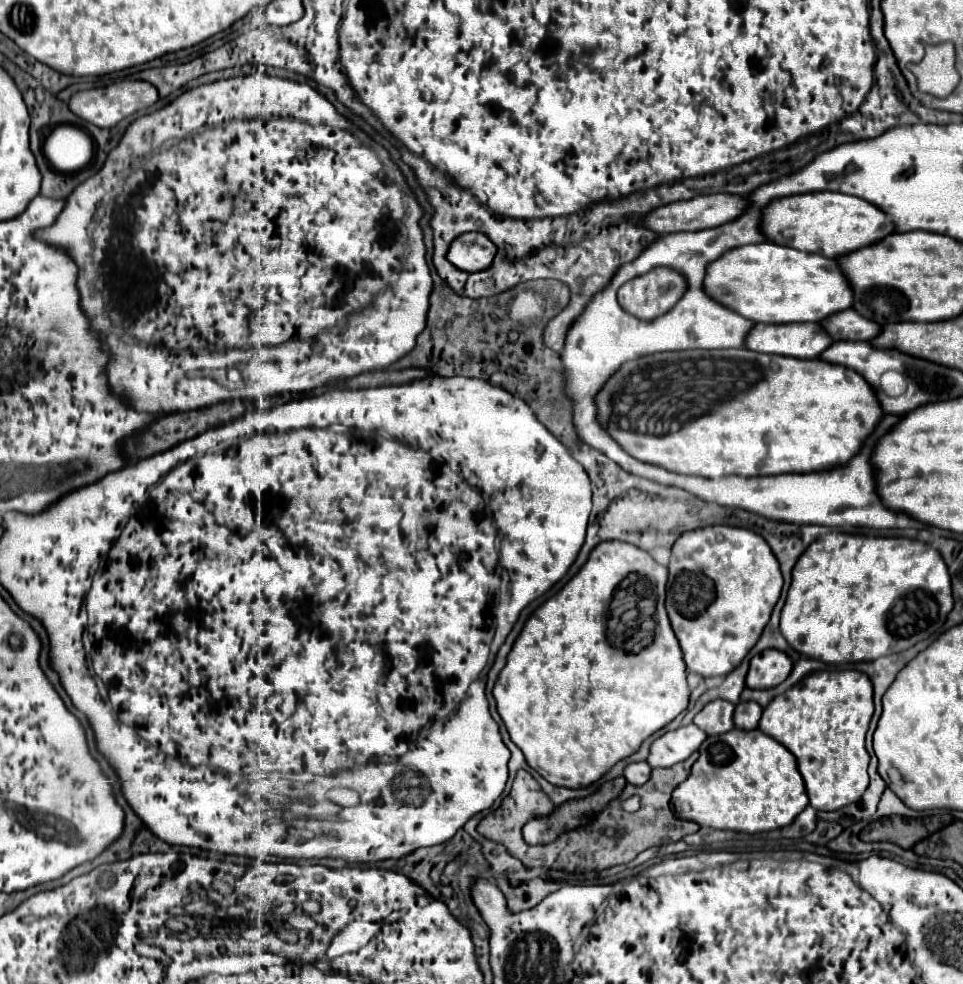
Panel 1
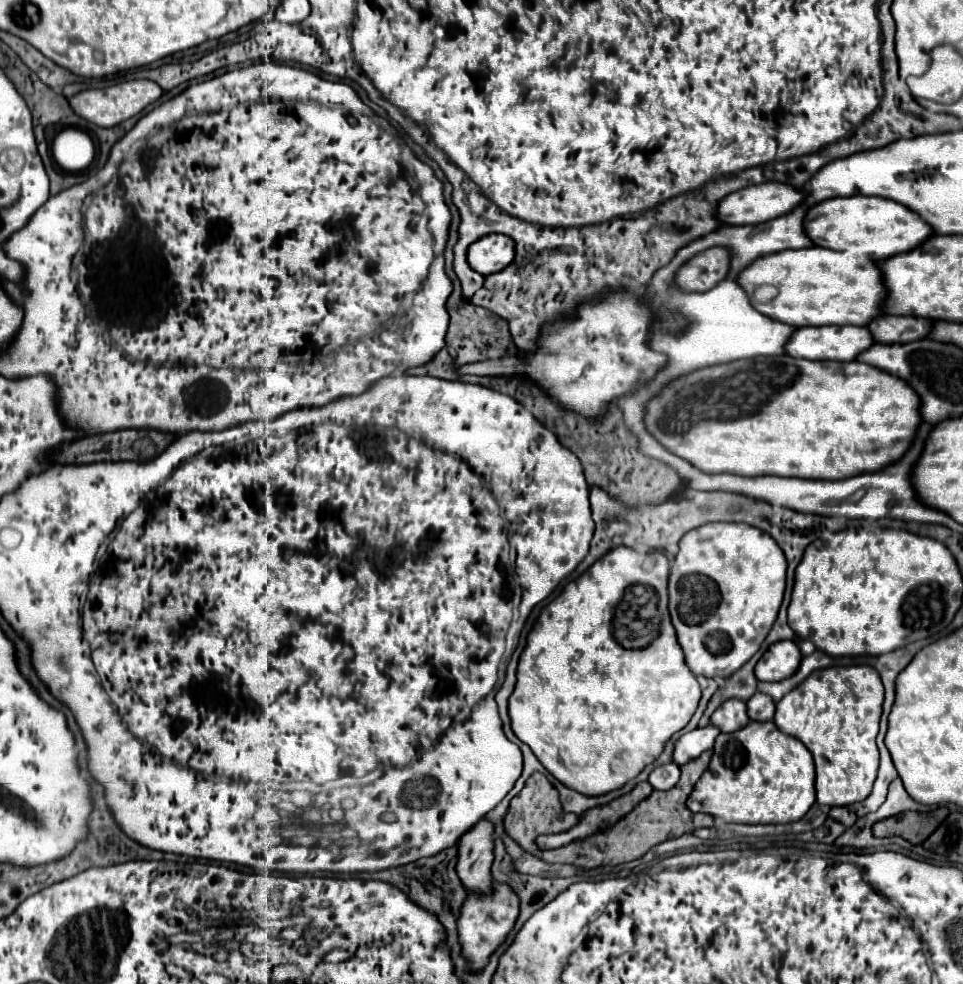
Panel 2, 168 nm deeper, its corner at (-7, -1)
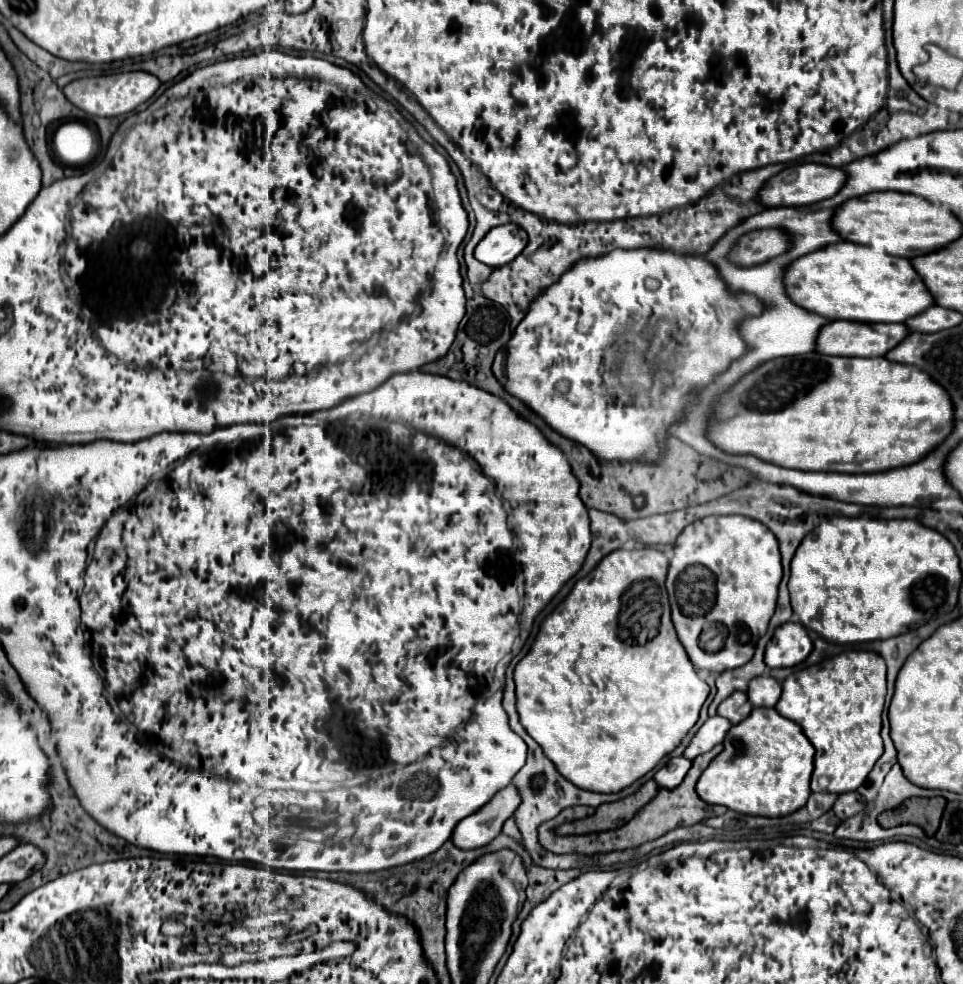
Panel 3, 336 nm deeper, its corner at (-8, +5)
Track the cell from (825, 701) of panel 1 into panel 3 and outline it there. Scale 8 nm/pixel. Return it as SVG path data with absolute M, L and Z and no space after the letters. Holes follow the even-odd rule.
M874 651L842 653L822 663L816 663L812 667L798 669L786 677L786 681L782 683L782 697L776 703L776 709L782 717L796 721L816 749L814 773L810 783L812 791L820 791L818 787L820 775L826 775L830 779L826 787L828 793L856 791L858 785L866 781L868 773L872 771L874 763L880 759L884 751L882 737L880 737L880 729L882 729L880 715L884 707L884 697L886 697L886 665L884 659Z

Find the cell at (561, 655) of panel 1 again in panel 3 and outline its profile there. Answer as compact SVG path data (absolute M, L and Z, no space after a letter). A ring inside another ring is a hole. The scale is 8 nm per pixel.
M618 549L608 553L546 617L530 653L514 669L522 727L538 741L558 773L580 789L618 793L644 777L680 745L696 725L708 697L710 687L698 677L676 637L664 579L666 555L658 549Z

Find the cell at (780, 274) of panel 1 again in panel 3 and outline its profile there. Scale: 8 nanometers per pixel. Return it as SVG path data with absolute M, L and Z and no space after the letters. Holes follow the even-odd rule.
M836 243L796 259L786 275L788 295L804 309L830 319L862 323L904 323L934 305L934 297L910 259L874 251L866 245Z

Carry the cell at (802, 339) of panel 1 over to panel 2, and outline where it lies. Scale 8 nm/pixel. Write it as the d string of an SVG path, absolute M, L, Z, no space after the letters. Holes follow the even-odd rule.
M799 327L787 339L785 353L811 361L853 361L873 343L865 327Z

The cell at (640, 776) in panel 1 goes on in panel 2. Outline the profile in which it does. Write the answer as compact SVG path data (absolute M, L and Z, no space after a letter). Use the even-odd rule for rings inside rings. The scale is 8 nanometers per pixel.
M675 763L655 767L647 781L653 785L653 789L671 789L679 781L679 767Z

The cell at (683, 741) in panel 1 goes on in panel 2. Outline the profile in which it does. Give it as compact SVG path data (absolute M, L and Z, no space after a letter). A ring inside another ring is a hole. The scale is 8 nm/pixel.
M707 725L707 727L697 727L685 735L681 735L675 743L675 751L673 751L673 763L677 765L685 765L693 759L697 759L703 751L711 749L713 747L713 741L715 737L719 735L721 731L713 725Z

